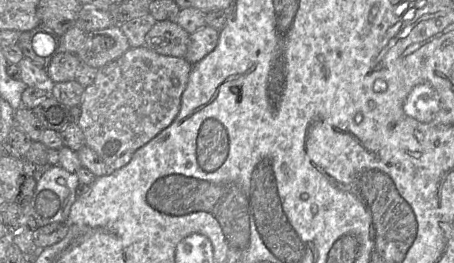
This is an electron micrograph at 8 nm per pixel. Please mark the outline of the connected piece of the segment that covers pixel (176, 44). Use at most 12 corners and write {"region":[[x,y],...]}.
{"region":[[156,21],[145,47],[185,58],[189,35],[175,21]]}

